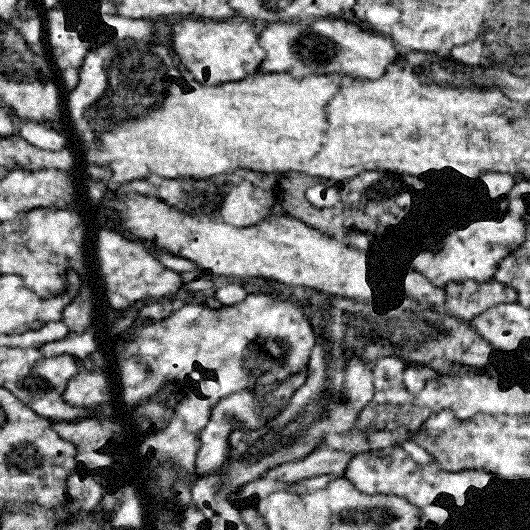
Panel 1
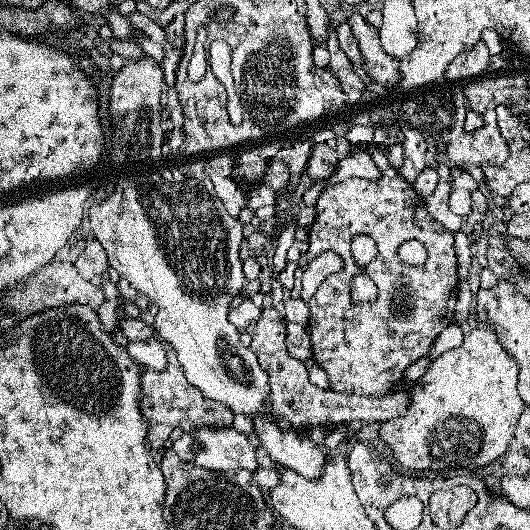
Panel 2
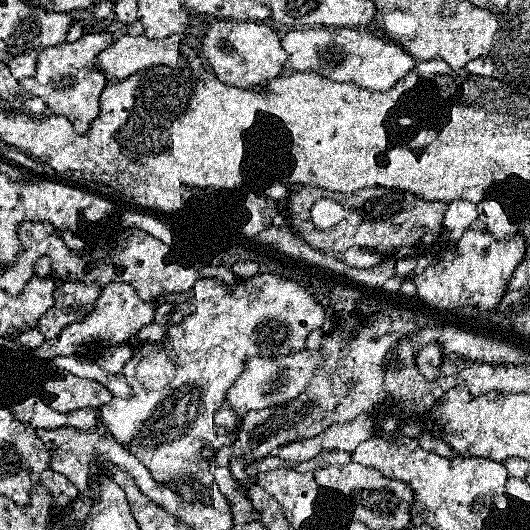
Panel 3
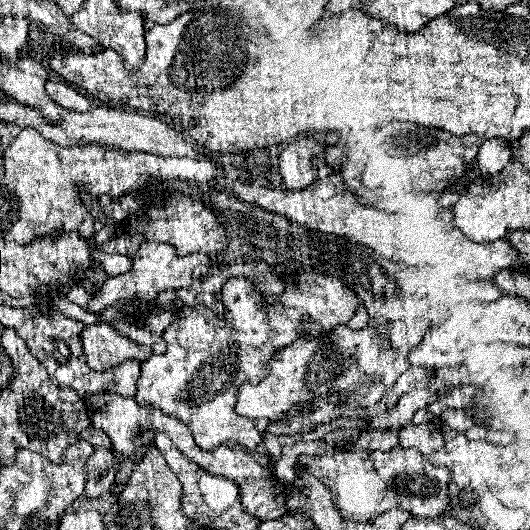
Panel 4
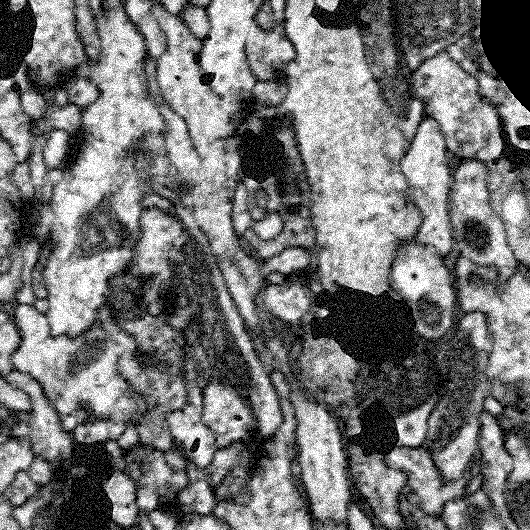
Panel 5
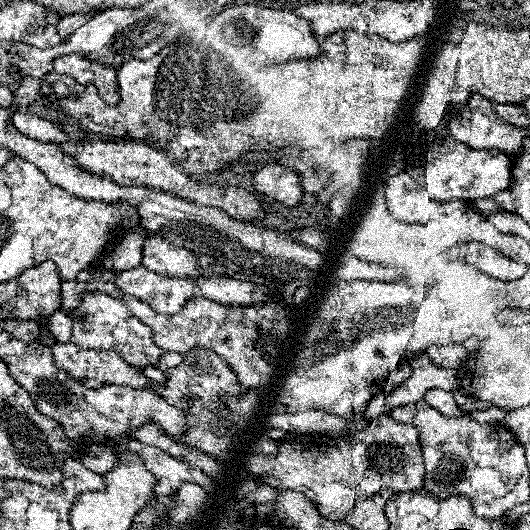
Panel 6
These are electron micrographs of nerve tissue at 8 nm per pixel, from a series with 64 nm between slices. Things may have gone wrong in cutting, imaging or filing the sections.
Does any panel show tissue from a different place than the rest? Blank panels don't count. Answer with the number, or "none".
2

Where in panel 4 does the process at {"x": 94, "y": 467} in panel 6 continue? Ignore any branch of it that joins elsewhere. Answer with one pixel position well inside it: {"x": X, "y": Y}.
{"x": 95, "y": 438}

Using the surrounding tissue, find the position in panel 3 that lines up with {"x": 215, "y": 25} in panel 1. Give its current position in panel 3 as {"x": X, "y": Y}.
{"x": 238, "y": 23}

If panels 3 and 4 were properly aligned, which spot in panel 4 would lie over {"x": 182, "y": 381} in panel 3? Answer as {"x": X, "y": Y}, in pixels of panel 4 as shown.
{"x": 222, "y": 341}

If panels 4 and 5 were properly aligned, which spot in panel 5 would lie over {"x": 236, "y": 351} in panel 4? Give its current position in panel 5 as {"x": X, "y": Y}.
{"x": 114, "y": 326}

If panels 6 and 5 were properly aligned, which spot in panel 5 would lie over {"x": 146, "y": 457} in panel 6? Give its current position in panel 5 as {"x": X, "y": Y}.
{"x": 48, "y": 432}

